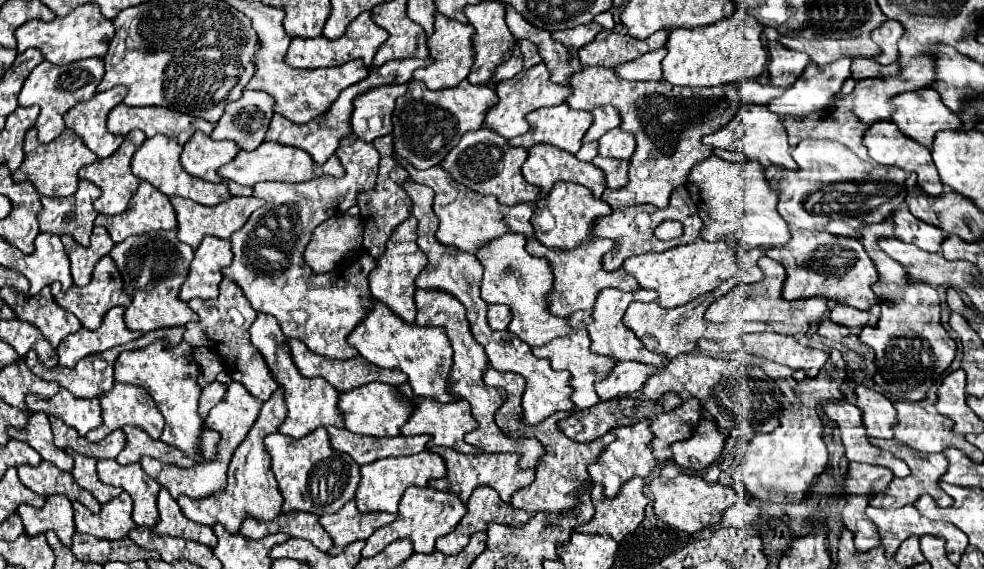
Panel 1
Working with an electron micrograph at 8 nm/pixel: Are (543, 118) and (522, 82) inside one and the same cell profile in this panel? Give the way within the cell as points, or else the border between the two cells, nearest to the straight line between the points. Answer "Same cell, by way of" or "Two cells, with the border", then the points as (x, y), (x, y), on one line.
Two cells, with the border (508, 140), (527, 133), (530, 129), (527, 121), (529, 113), (543, 107), (554, 107), (555, 105), (566, 103)

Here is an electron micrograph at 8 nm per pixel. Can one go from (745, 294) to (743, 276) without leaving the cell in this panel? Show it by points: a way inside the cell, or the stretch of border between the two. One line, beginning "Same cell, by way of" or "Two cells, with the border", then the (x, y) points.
Two cells, with the border (709, 321), (704, 318), (704, 314), (711, 303), (729, 293), (738, 284), (760, 283), (765, 278), (765, 274), (761, 271), (759, 265)

